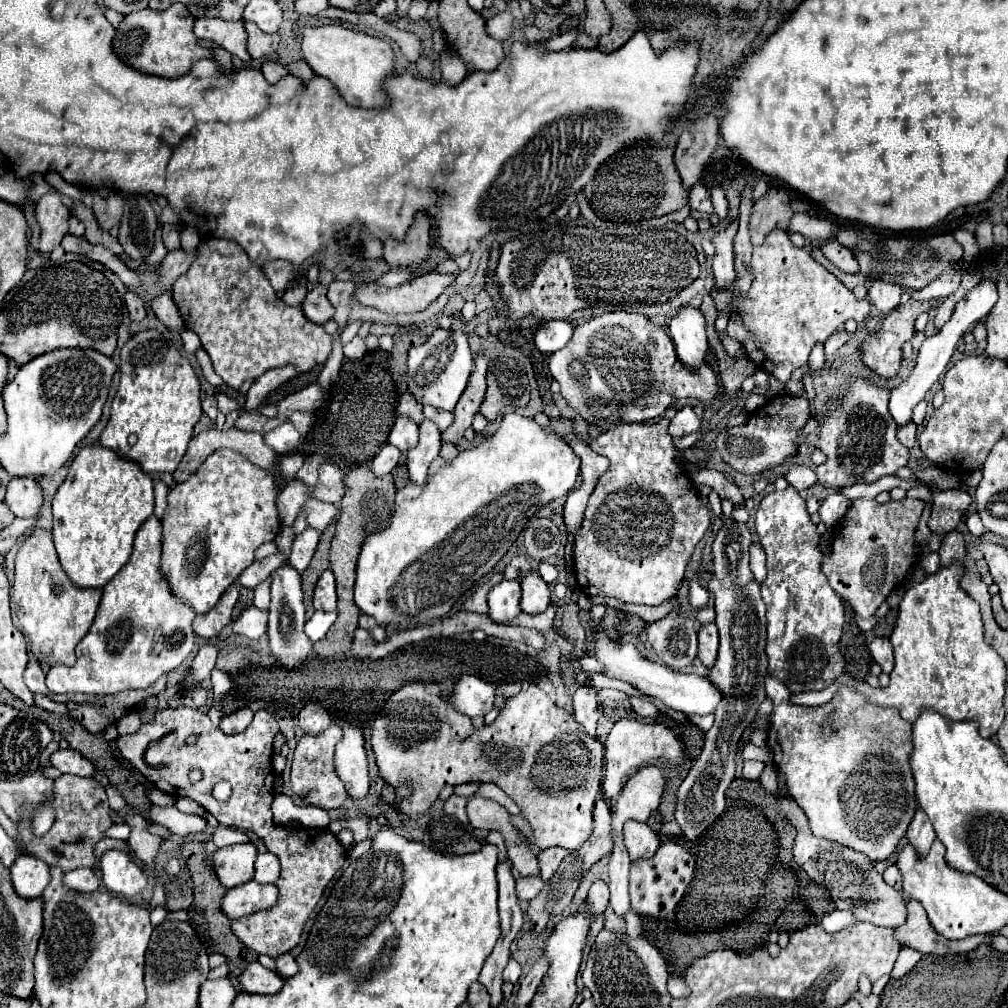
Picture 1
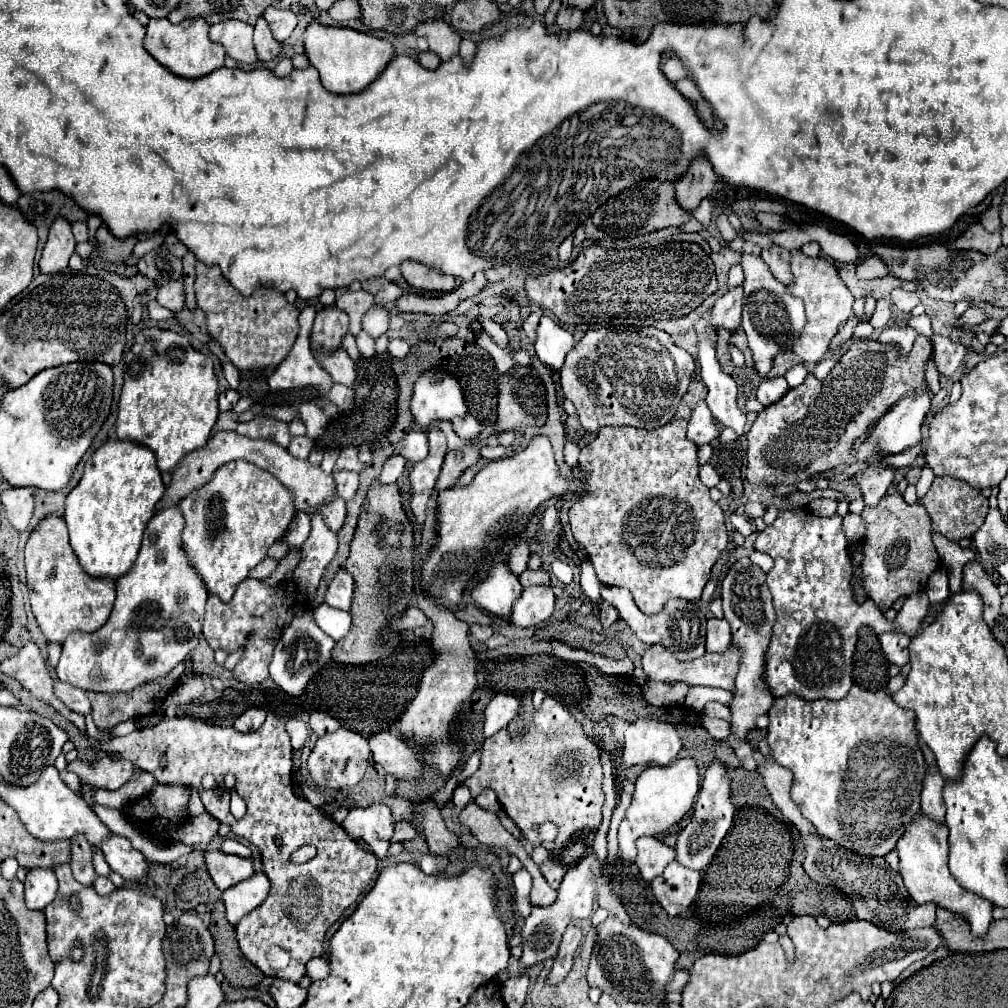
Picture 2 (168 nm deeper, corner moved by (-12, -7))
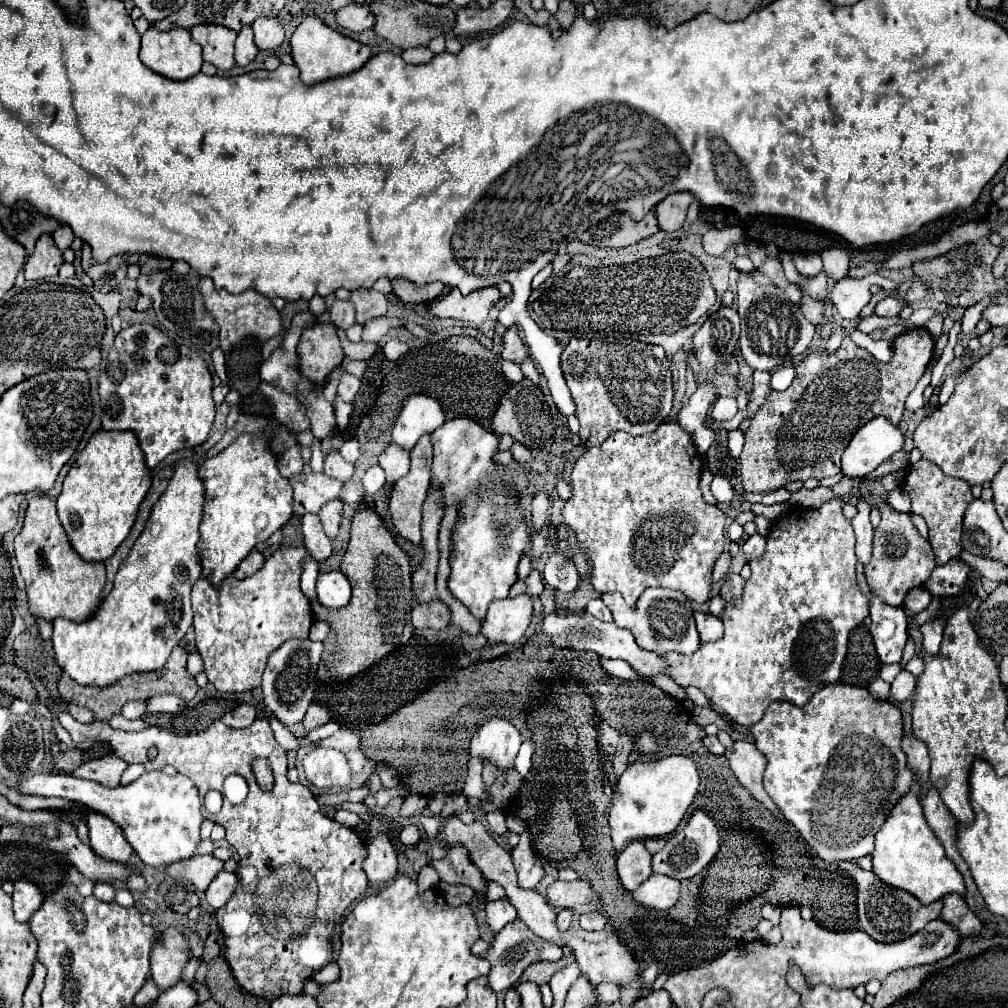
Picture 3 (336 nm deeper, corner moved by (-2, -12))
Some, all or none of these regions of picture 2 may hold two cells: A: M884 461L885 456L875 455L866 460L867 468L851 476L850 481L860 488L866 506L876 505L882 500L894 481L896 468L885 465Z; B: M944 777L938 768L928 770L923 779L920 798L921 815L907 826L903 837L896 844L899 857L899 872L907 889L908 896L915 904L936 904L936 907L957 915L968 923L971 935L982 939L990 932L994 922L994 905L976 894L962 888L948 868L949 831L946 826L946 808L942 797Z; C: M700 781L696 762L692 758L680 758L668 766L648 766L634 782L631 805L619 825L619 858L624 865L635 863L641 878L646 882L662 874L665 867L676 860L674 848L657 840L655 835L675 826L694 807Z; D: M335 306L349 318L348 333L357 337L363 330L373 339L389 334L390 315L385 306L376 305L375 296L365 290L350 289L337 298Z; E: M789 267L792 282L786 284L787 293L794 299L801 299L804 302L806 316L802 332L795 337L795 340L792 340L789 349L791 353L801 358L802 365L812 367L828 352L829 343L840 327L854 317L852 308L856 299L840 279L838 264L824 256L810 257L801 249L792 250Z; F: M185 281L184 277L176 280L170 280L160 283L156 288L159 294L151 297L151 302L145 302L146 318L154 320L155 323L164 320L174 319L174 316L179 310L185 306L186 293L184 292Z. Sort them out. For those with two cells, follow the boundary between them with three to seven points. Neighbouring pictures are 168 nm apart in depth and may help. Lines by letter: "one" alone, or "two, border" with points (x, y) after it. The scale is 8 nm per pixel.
A: one
B: two, border (921, 815), (925, 815), (933, 822), (945, 825)
C: two, border (654, 836), (642, 835), (636, 840), (637, 852), (634, 862)
D: two, border (376, 306), (373, 306), (362, 317), (362, 329)
E: one
F: two, border (154, 296), (159, 303), (176, 312)

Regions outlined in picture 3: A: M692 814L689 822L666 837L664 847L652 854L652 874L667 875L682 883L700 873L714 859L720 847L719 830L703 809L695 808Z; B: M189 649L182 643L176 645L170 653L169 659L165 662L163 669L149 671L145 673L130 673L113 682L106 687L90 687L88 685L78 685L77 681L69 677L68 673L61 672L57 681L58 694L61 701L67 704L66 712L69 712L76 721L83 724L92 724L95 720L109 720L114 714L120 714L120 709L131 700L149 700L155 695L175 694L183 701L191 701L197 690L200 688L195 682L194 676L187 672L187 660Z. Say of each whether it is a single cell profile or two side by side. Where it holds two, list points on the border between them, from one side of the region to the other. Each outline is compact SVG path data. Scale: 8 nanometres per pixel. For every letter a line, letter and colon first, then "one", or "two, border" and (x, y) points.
A: one
B: two, border (66, 703), (72, 701), (79, 705), (87, 706), (96, 719)

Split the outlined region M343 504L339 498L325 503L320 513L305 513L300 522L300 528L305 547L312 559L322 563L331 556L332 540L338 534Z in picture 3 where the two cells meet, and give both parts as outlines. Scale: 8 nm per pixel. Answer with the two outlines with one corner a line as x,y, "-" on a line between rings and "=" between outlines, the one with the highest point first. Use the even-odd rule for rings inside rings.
337,498
325,503
325,505
320,509
320,513
318,513
326,537
330,540
335,540
335,537
338,534
342,511
343,504
340,499
=
305,513
300,522
305,547
312,559
322,563
331,556
332,540
326,537
318,514

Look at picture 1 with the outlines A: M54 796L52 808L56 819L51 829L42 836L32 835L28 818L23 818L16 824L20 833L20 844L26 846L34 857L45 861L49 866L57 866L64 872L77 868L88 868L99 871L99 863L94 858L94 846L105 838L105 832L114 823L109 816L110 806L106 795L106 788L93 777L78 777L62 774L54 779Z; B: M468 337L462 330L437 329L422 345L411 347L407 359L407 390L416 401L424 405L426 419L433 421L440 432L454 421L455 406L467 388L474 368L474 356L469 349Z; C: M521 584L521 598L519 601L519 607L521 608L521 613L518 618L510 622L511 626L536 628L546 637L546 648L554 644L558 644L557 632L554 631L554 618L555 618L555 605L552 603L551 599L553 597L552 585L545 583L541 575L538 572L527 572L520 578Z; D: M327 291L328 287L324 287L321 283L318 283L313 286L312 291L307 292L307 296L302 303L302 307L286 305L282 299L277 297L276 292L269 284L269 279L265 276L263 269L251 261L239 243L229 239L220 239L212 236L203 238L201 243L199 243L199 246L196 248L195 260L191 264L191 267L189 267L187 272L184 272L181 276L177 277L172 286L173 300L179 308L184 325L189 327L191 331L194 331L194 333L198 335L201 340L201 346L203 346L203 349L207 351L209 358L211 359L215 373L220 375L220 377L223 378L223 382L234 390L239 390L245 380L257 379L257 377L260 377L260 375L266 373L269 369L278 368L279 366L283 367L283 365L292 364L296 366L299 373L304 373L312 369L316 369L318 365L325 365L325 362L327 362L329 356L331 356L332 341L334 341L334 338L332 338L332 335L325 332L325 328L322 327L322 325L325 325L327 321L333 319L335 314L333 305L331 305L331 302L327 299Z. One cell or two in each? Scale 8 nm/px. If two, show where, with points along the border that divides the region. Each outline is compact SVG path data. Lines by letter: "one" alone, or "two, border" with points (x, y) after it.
A: one
B: two, border (424, 406), (428, 404), (453, 412)
C: two, border (552, 603), (537, 614), (521, 612)
D: two, border (301, 307), (302, 314), (308, 320), (321, 326)

